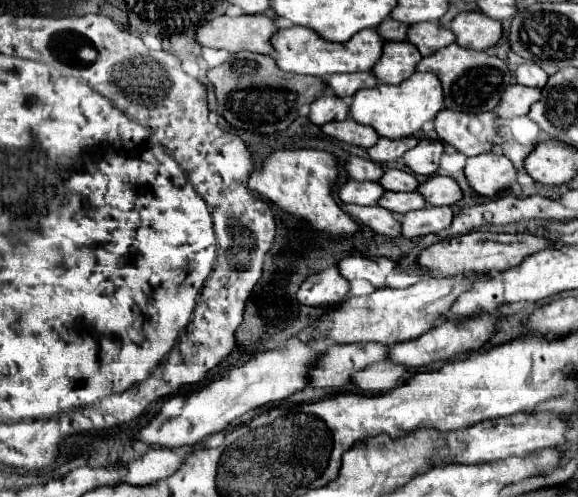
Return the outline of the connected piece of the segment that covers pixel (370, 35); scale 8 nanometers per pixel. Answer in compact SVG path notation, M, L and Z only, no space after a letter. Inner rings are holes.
M290 27L280 29L274 39L276 49L276 63L282 67L282 71L300 73L300 75L318 75L326 77L332 73L356 73L356 71L370 71L382 57L382 45L386 43L376 29L360 31L350 39L350 43L330 43L316 35L316 31L310 31L308 27Z

